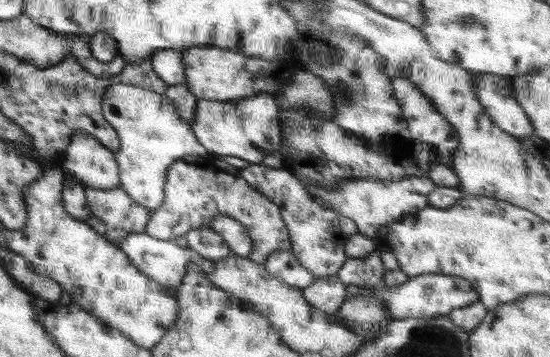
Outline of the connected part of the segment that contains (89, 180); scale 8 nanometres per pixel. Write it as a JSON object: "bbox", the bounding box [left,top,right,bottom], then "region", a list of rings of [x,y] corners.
{"bbox":[63,129,119,189],"region":[[[82,129],[72,133],[63,169],[74,173],[84,187],[111,189],[119,186],[119,168],[114,152]]]}

